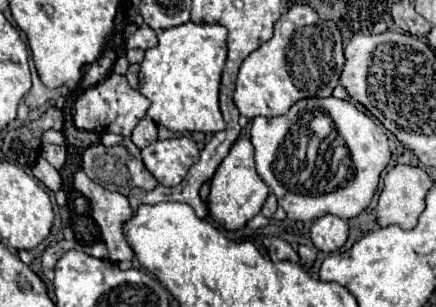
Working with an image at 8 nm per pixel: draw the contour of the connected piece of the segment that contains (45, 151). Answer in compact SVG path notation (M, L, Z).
M48 144L48 146L42 146L42 156L44 156L56 170L60 170L60 168L64 166L64 162L66 162L66 148L64 148L64 146L52 146L52 144Z

